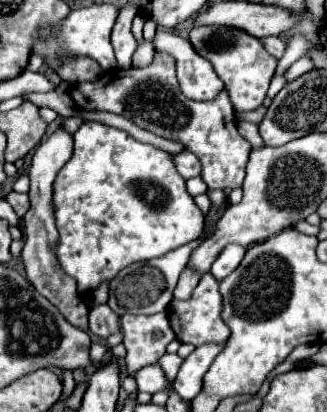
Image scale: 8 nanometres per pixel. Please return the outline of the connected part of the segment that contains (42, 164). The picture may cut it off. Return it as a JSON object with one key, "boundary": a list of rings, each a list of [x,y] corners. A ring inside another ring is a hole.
{"boundary":[[[58,128],[34,152],[34,158],[32,158],[32,164],[30,164],[30,170],[28,170],[28,176],[30,176],[30,210],[24,214],[26,242],[24,242],[24,250],[22,250],[22,262],[24,262],[24,272],[26,272],[26,278],[30,280],[30,284],[44,298],[48,298],[64,314],[64,318],[72,326],[88,332],[88,306],[84,304],[82,296],[78,294],[76,280],[66,276],[66,272],[62,270],[62,266],[56,258],[58,230],[56,230],[56,222],[54,222],[54,204],[52,204],[54,180],[56,180],[56,174],[62,170],[62,166],[70,160],[72,148],[74,148],[72,134]]]}

